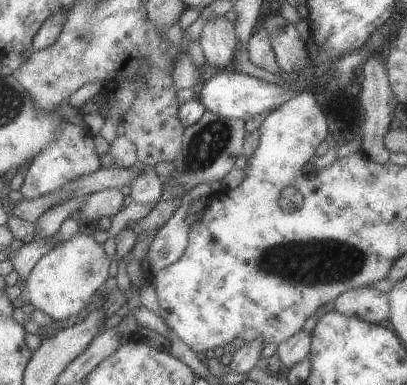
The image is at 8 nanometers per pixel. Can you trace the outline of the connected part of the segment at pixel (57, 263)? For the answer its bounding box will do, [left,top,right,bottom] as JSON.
[24,229,111,321]

